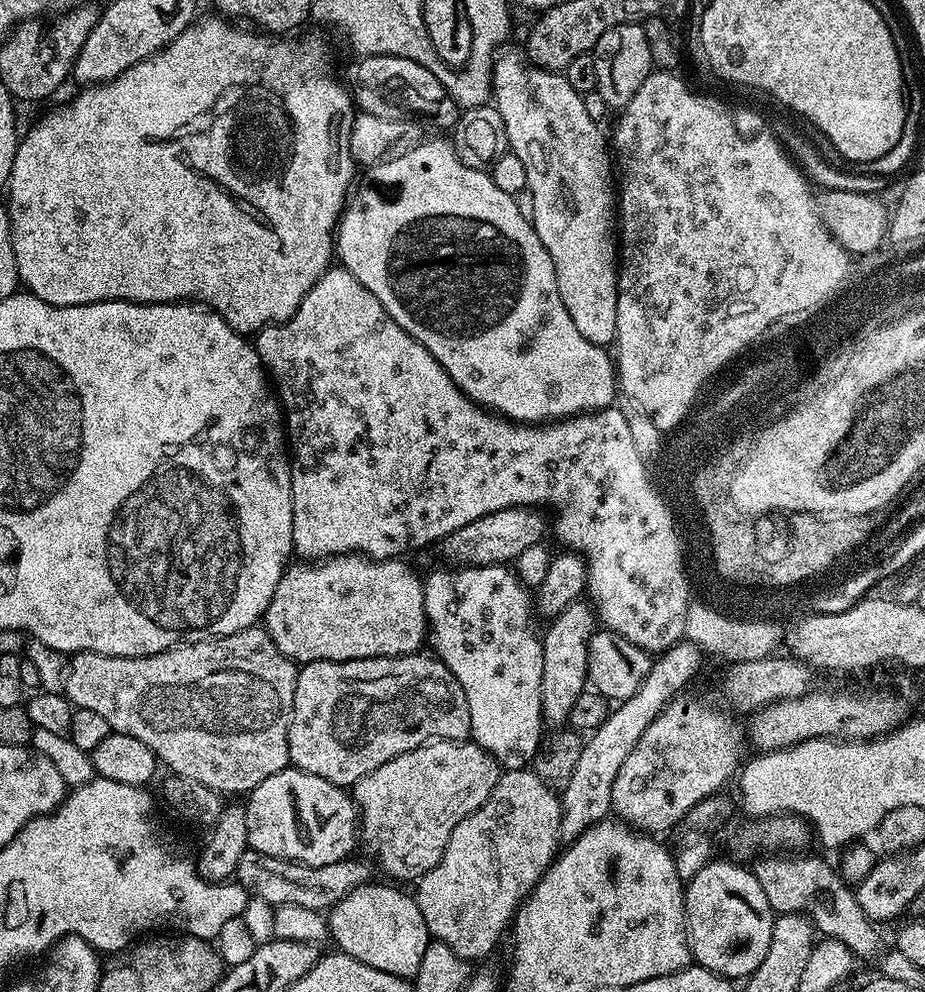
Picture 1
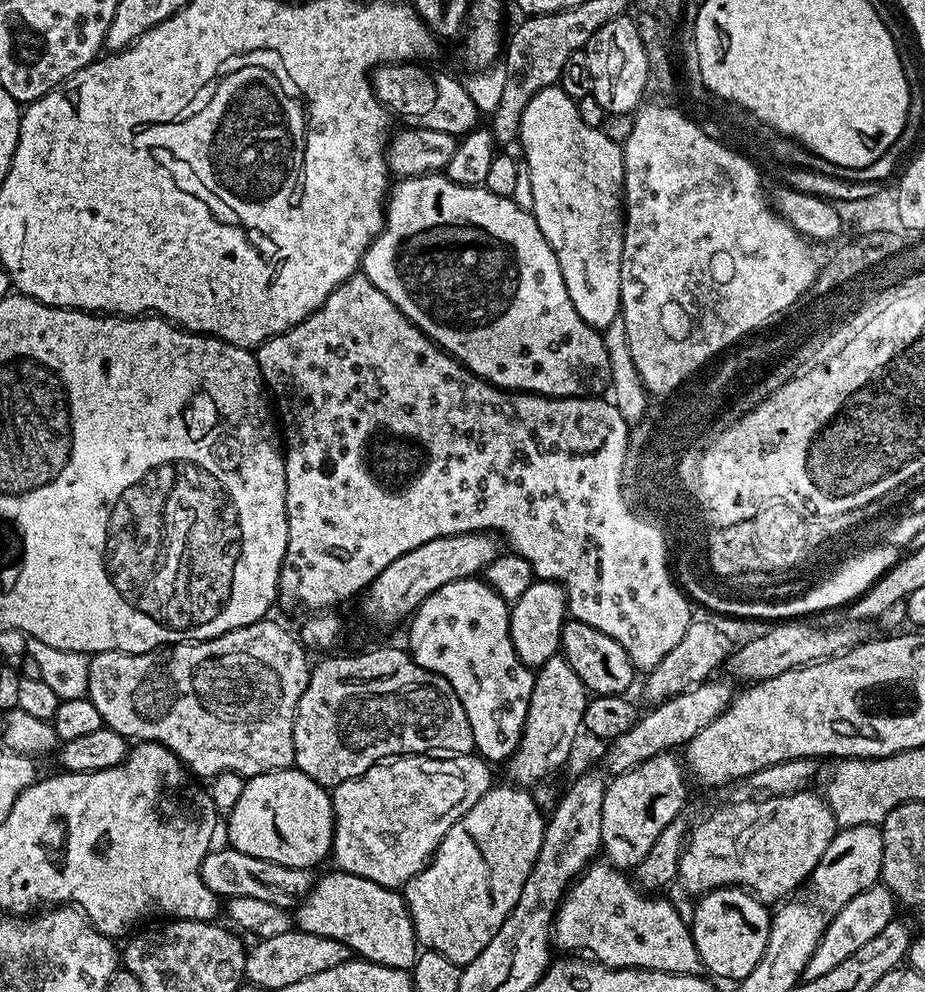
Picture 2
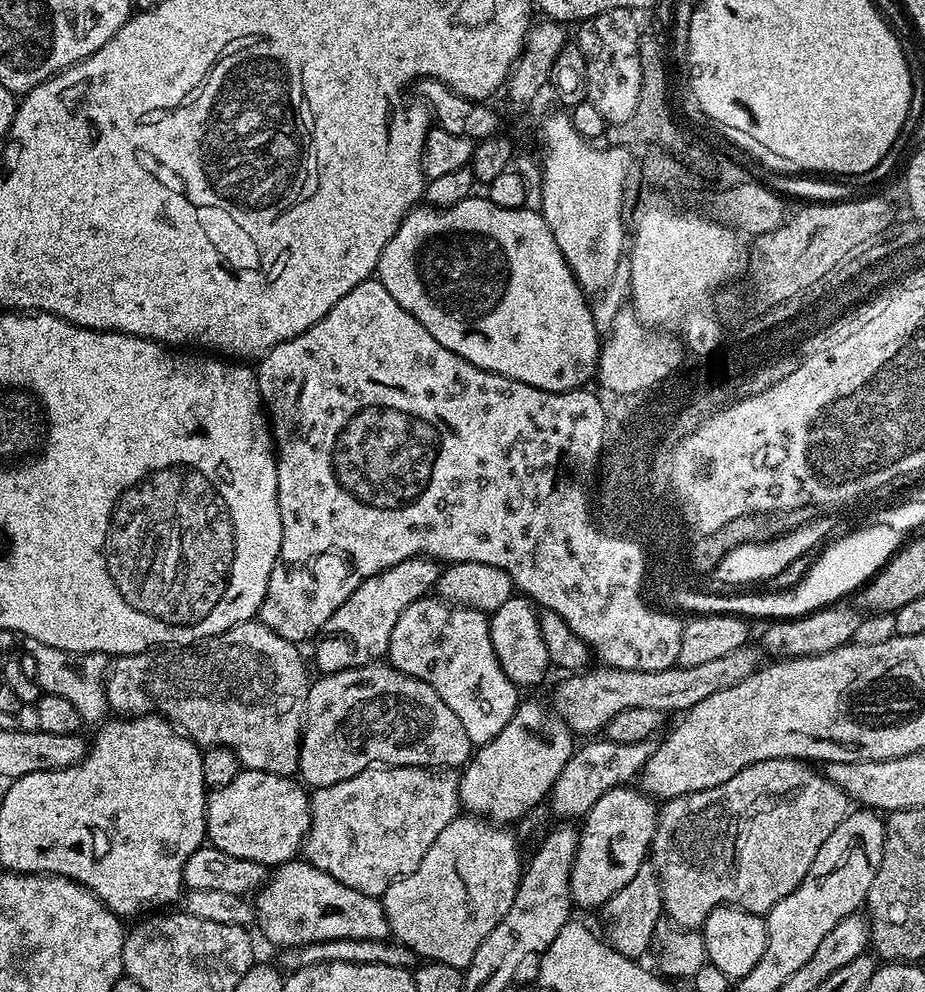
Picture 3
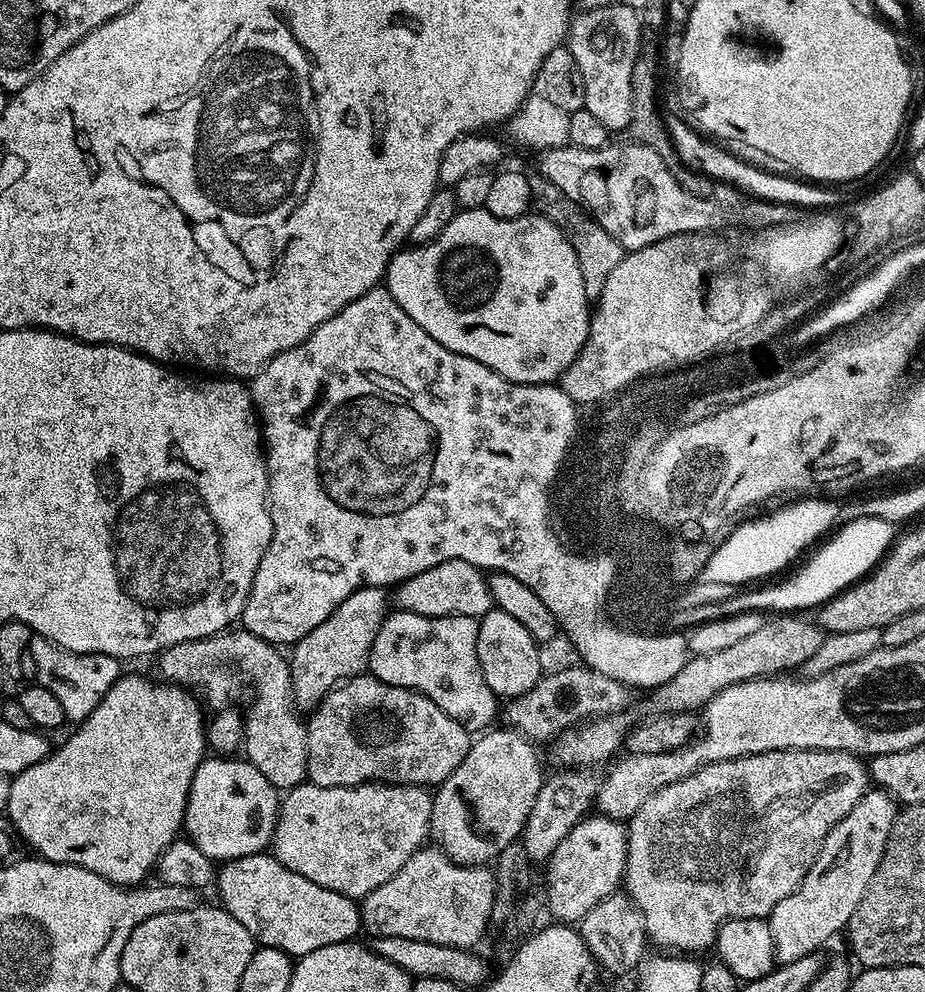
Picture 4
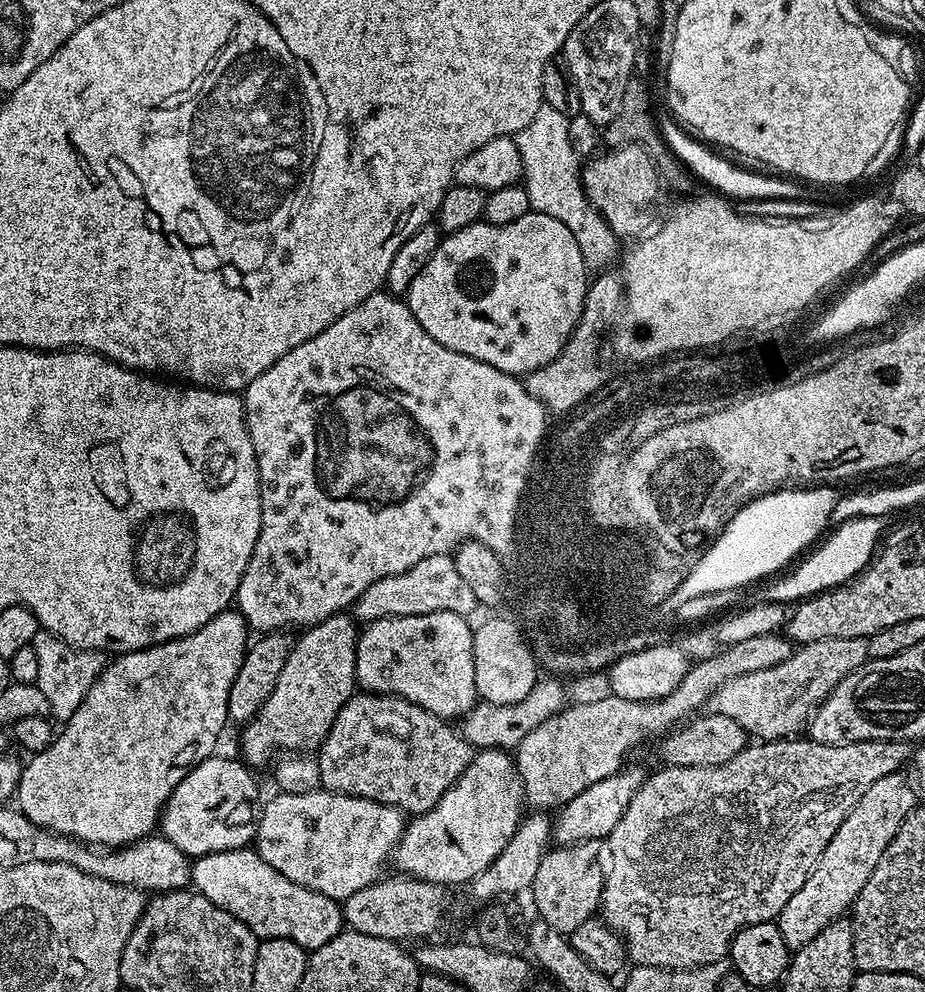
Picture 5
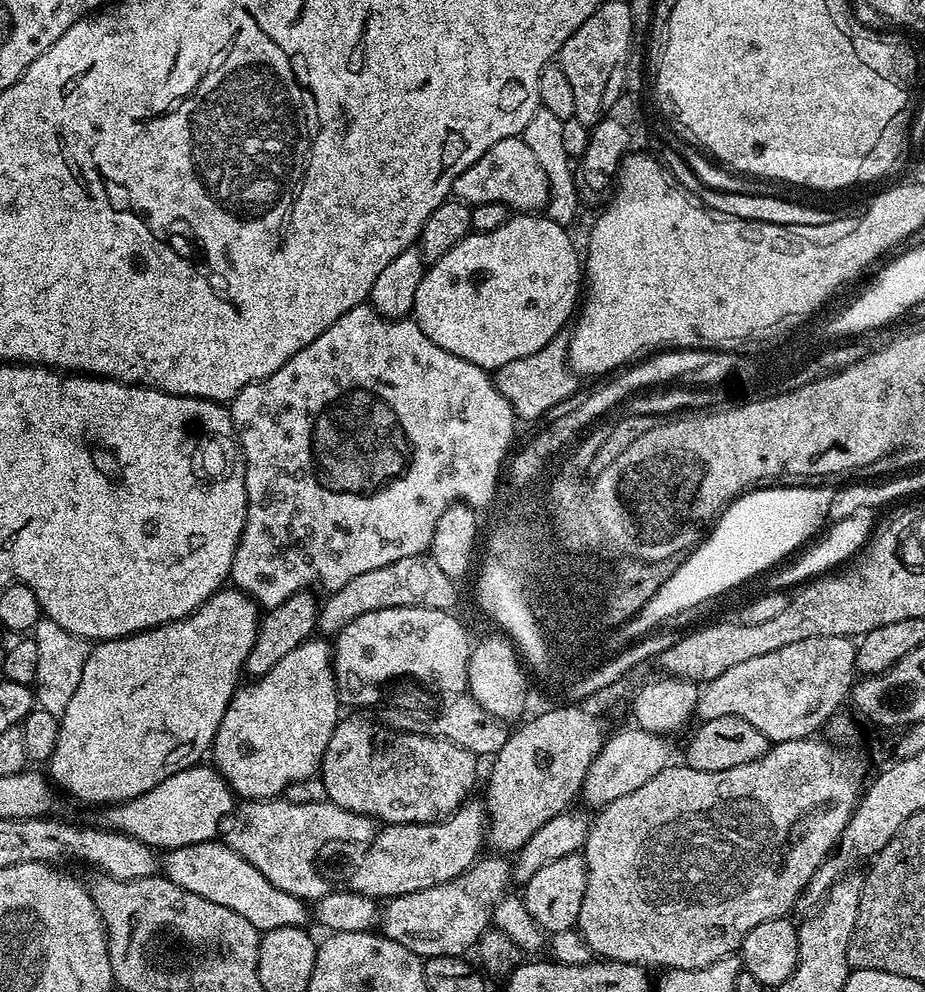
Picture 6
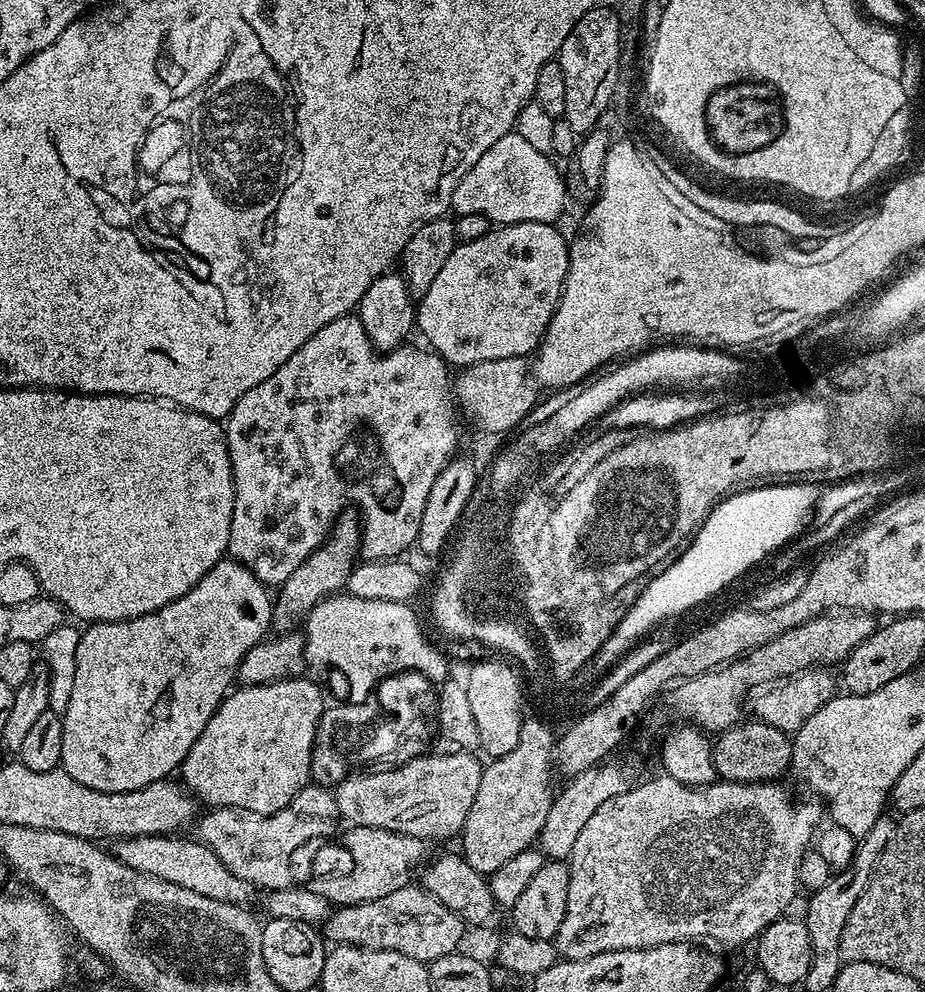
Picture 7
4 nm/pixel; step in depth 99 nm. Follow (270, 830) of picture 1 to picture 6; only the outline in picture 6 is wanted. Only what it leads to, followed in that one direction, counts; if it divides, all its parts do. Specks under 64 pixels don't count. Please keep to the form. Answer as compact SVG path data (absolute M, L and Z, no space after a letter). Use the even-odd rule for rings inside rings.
M197 766L178 774L170 774L141 796L103 809L103 827L126 834L153 850L194 846L198 842L217 839L222 825L232 814L234 793L215 767Z

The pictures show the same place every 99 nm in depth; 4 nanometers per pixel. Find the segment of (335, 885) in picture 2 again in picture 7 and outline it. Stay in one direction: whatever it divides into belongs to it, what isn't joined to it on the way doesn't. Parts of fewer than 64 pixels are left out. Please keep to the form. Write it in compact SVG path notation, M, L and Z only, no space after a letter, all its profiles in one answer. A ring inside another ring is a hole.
M169 834L166 836L125 836L115 841L114 855L118 862L130 866L130 870L138 870L142 874L150 874L154 878L162 878L162 882L174 882L174 886L186 886L186 890L194 890L194 894L202 894L206 898L214 898L223 904L247 905L248 898L254 893L253 885L247 884L238 874L230 874L222 860L205 844L195 838L183 840L183 835Z

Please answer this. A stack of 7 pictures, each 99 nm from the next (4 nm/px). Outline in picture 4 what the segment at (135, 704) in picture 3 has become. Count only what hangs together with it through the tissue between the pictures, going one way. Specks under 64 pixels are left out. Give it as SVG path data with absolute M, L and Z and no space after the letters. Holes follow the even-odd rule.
M225 630L204 640L187 640L159 653L159 675L194 690L212 710L227 708L248 691L253 700L243 713L243 755L278 790L297 788L308 774L308 729L292 693L292 670L279 647L243 630Z

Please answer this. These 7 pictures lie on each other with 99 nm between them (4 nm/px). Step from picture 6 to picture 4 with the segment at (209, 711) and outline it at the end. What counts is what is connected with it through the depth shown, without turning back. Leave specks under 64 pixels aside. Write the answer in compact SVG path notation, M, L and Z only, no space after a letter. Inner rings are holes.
M121 675L120 679L114 682L114 686L106 690L106 698L102 698L102 702L94 706L94 710L77 727L80 729L61 748L53 747L45 760L11 777L10 798L6 809L7 819L11 820L16 828L16 835L27 847L29 844L36 851L33 853L39 859L49 860L55 864L82 866L106 878L112 884L140 886L149 879L147 878L148 872L150 876L161 854L181 835L184 826L184 811L190 794L190 782L200 763L206 759L206 716L200 713L201 701L189 689L181 688L175 682L156 680L147 680L144 676Z

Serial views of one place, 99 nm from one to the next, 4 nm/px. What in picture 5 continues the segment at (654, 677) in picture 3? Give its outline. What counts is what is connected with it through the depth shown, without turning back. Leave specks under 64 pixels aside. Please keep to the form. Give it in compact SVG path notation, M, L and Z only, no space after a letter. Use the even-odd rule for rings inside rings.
M556 678L548 679L550 680L537 679L530 694L517 704L476 703L459 721L458 728L464 739L476 750L485 748L515 750L522 742L522 738L526 738L526 734L534 730L534 726L540 726L546 718L558 714L566 706L564 688L559 684L561 681Z

